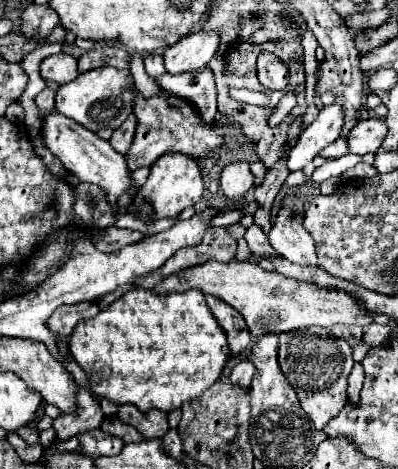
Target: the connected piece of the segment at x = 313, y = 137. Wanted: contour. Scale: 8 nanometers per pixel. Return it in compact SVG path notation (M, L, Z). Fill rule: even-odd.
M335 98L333 104L323 106L319 116L315 118L315 122L311 122L303 130L297 146L291 148L289 158L287 158L289 172L305 168L305 164L311 162L319 154L319 150L323 150L327 144L335 142L341 136L343 120L345 120L345 112L343 112L341 98Z

